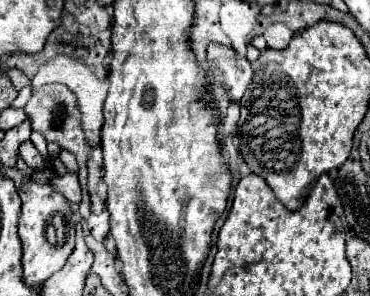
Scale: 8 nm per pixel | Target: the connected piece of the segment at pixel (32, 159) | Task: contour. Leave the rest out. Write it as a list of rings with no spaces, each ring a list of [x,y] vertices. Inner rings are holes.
[[[26,140],[22,146],[20,146],[20,156],[24,158],[24,162],[30,166],[30,168],[34,168],[34,170],[44,170],[48,164],[46,164],[46,160],[40,156],[40,152],[36,150],[36,146],[30,142],[30,140]]]

